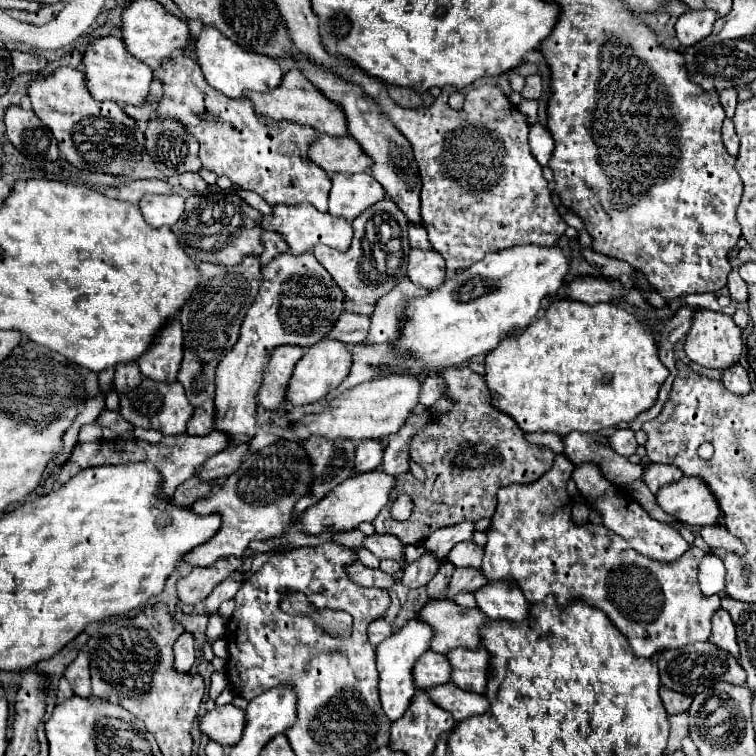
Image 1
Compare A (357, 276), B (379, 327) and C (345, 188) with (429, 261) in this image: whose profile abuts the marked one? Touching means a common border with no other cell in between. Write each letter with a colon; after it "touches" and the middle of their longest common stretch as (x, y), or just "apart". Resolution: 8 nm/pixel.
A: touches (406, 261)
B: touches (416, 283)
C: apart

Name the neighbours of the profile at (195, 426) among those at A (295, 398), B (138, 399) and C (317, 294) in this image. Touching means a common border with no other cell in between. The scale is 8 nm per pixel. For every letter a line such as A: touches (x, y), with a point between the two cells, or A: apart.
A: apart
B: touches (188, 420)
C: touches (213, 413)

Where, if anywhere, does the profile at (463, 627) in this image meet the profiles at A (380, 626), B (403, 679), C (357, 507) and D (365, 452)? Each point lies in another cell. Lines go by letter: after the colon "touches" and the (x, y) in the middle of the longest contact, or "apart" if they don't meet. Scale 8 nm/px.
A: apart
B: touches (429, 627)
C: apart
D: apart

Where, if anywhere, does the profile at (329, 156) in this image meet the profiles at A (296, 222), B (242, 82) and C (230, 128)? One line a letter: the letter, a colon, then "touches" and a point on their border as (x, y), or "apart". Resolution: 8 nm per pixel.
A: apart
B: apart
C: touches (315, 162)

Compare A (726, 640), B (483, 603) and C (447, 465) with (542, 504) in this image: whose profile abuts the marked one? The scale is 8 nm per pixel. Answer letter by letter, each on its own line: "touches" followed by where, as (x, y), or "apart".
A: touches (711, 622)
B: touches (516, 584)
C: touches (519, 483)

